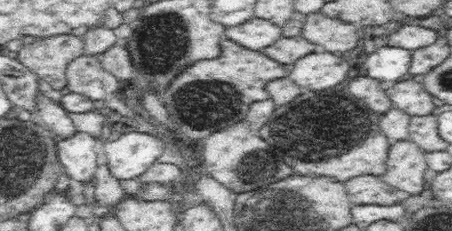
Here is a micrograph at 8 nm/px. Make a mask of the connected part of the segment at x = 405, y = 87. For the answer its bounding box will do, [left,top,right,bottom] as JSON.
[386,79,434,117]

